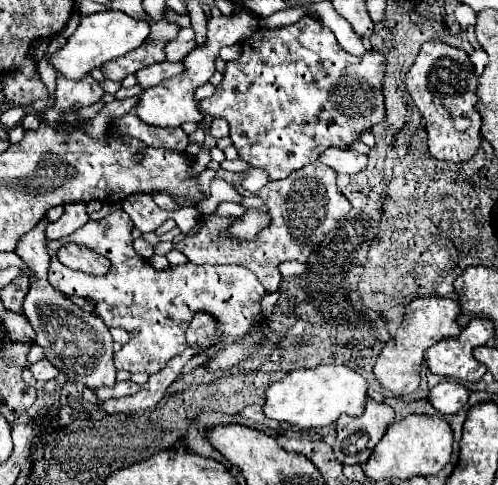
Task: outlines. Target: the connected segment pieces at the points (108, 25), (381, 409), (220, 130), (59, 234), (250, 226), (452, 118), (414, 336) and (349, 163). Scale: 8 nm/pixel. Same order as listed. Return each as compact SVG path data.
M106 10L106 12L90 14L80 20L76 32L68 38L66 46L50 56L50 64L66 78L78 80L84 74L88 74L92 68L100 68L106 60L124 56L126 52L142 46L148 34L150 34L150 24L146 24L146 20L124 16L124 12Z
M368 396L362 416L340 416L336 420L336 458L342 464L364 464L392 424L394 410Z
M220 118L212 120L212 124L210 124L210 134L212 134L214 138L228 136L228 132L230 132L230 128L228 128L228 122L226 122L226 120L220 120Z
M66 204L64 214L56 222L48 224L46 236L48 236L48 240L64 238L64 236L72 234L76 228L84 226L88 220L90 218L86 214L86 204Z
M248 208L240 218L232 222L232 226L226 230L230 238L242 238L242 240L254 240L262 228L270 224L270 214L258 208Z
M440 40L426 42L416 56L416 62L412 64L410 72L406 74L406 88L422 116L428 134L430 154L446 162L470 160L482 142L482 120L474 108L474 104L478 102L476 76L468 54L460 48L442 44Z
M430 296L430 298L416 298L406 306L404 322L398 328L396 336L382 348L376 364L374 364L374 376L378 382L390 390L394 396L404 396L416 392L420 384L420 368L424 360L424 352L444 340L460 334L460 326L456 324L456 318L460 314L460 304L452 298L442 296Z
M328 148L320 158L322 164L334 168L338 174L358 174L366 166L366 154L358 154L354 150Z

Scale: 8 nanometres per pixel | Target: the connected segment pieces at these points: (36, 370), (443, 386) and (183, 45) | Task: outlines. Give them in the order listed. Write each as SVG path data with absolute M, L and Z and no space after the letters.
M46 358L40 360L40 362L36 362L36 364L30 364L28 368L30 368L32 376L34 376L38 382L48 382L48 380L52 380L52 378L56 378L56 376L60 374Z
M444 380L430 390L428 402L444 416L456 414L468 400L468 390L454 380Z
M180 30L170 44L166 44L166 62L182 62L182 58L196 46L194 30Z

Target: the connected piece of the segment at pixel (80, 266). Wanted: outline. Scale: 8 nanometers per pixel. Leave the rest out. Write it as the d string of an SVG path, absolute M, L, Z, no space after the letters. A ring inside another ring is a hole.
M66 244L64 248L60 248L58 260L72 270L95 276L103 276L110 269L110 261L106 257L76 244Z

